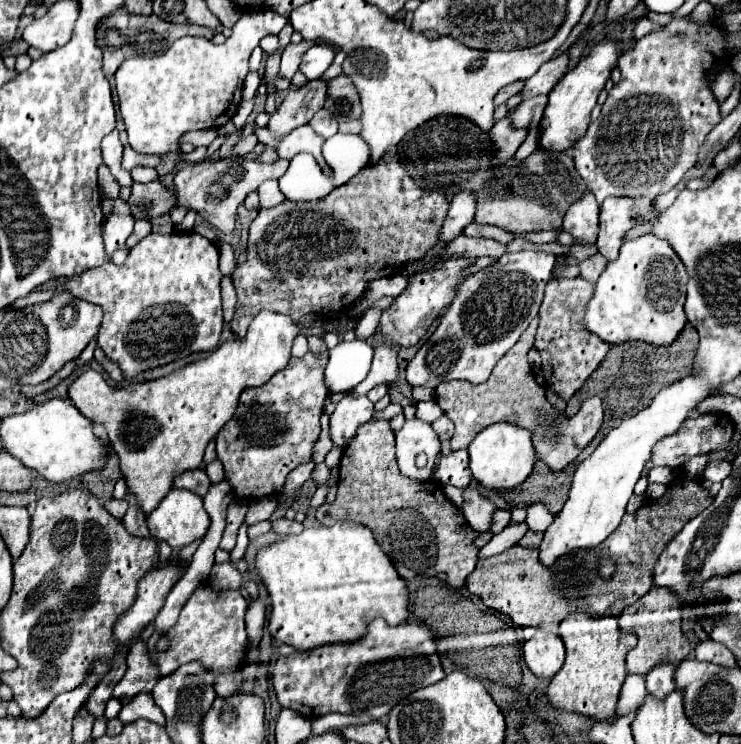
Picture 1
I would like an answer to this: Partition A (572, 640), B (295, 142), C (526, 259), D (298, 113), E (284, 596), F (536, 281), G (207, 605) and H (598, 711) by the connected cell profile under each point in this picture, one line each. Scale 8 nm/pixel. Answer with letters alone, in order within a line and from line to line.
A H
B
C F
D
E
G

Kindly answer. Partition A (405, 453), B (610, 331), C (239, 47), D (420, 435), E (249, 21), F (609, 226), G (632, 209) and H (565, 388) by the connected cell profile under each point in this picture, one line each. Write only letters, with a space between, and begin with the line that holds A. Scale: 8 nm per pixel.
A D
B
C E
F G
H

